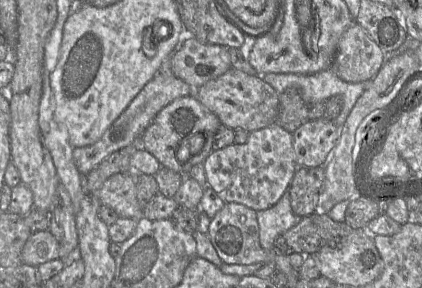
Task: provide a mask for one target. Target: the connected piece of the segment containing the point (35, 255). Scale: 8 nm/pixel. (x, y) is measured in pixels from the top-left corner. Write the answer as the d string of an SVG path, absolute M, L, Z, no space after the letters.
M49 230L31 234L21 252L22 263L33 267L58 258L58 242Z

